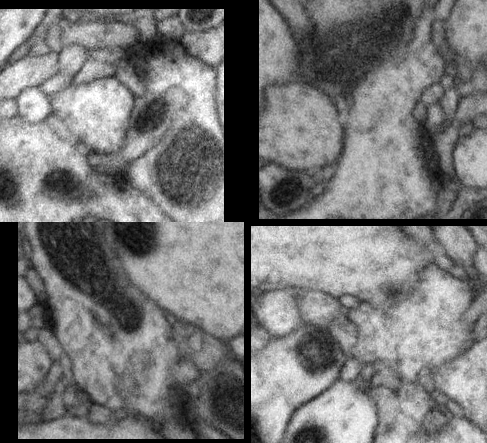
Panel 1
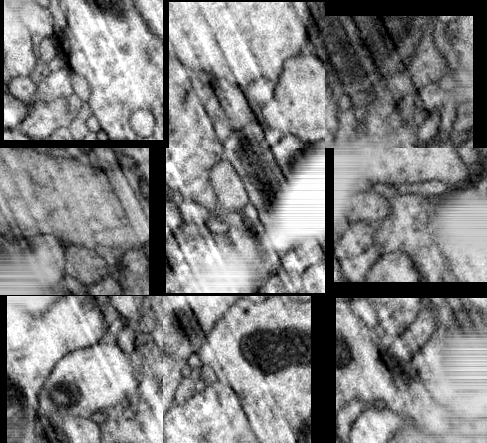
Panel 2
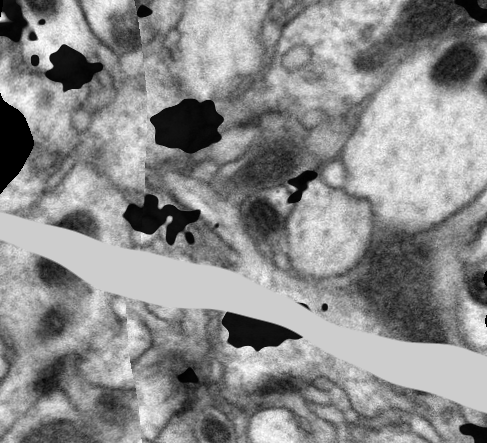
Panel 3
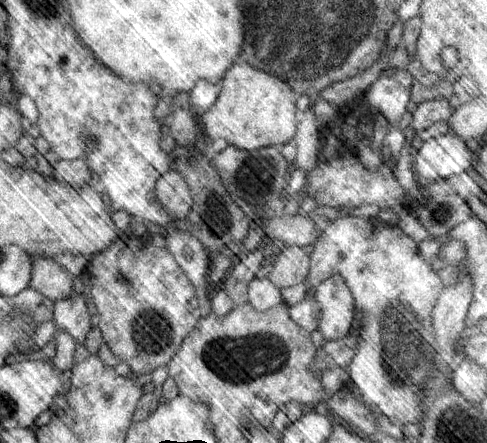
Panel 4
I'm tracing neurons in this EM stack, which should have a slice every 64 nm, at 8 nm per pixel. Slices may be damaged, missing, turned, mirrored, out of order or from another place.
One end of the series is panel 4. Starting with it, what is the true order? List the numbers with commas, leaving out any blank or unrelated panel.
4, 2, 3, 1

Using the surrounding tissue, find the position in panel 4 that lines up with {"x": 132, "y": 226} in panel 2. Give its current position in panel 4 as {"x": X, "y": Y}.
{"x": 92, "y": 237}

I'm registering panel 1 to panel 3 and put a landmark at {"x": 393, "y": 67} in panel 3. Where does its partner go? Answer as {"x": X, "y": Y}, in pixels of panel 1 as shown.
{"x": 134, "y": 292}

